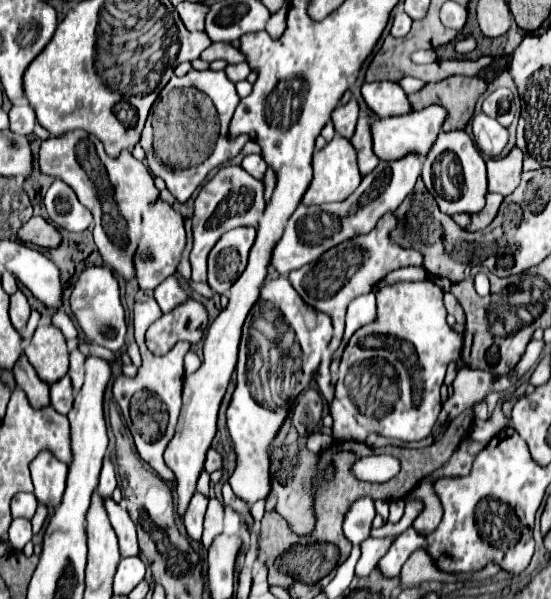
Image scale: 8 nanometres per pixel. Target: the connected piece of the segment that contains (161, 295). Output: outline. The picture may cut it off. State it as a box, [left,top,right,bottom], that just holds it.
[154,276,190,312]

